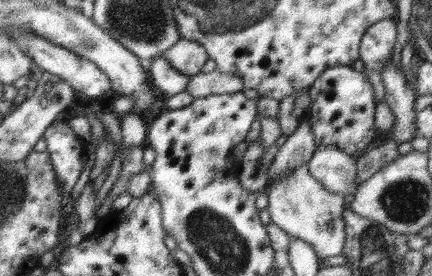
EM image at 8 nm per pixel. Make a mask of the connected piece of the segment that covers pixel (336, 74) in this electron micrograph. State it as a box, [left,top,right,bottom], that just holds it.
[306,66,376,154]

